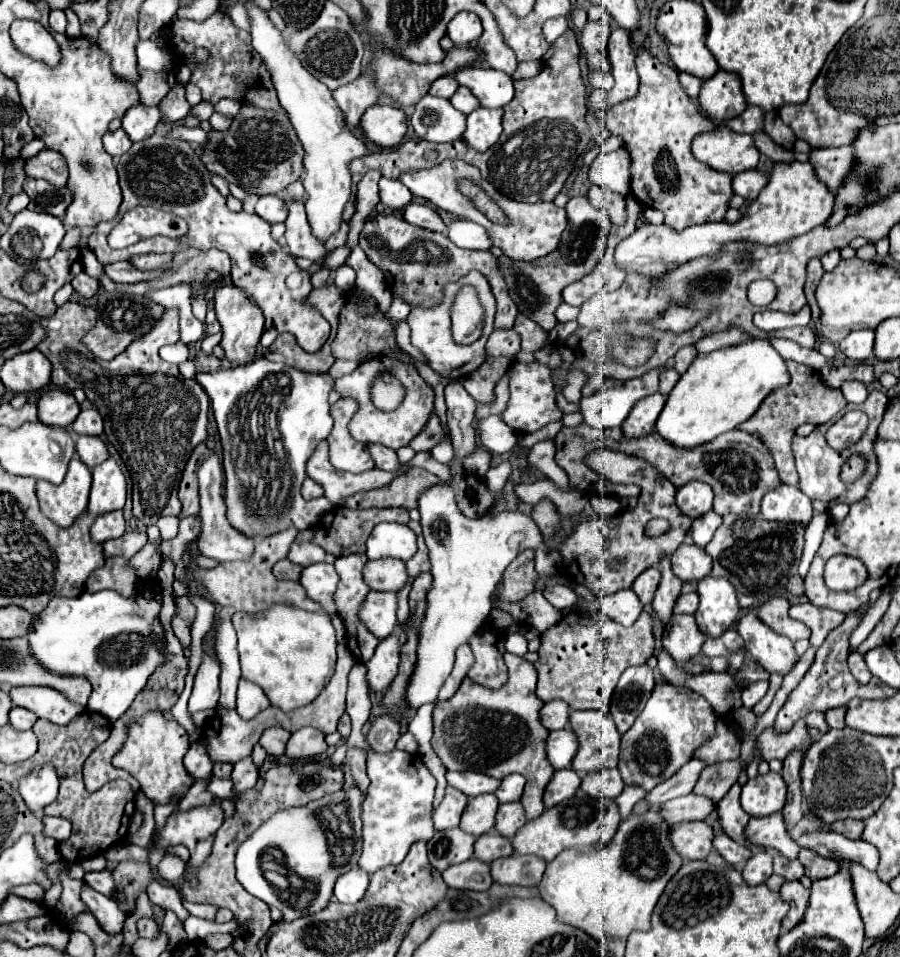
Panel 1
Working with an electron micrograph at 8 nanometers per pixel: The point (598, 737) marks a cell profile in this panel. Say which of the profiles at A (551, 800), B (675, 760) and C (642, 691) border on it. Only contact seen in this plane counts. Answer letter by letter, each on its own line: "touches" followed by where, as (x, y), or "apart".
A: touches (575, 770)
B: touches (619, 751)
C: touches (615, 723)

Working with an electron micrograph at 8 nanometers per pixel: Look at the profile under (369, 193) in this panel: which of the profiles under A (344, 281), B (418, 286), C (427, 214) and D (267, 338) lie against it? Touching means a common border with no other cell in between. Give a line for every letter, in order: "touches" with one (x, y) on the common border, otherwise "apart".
A: apart
B: touches (362, 227)
C: apart
D: apart

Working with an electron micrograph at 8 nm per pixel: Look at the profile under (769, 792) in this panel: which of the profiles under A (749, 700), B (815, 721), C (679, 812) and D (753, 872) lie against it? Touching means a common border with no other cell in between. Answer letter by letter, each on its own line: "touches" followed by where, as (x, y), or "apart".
A: apart
B: apart
C: apart
D: apart

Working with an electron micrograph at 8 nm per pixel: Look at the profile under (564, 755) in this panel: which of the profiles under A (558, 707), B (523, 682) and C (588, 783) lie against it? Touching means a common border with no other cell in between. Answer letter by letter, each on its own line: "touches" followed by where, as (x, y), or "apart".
A: touches (558, 729)
B: touches (546, 752)
C: apart

